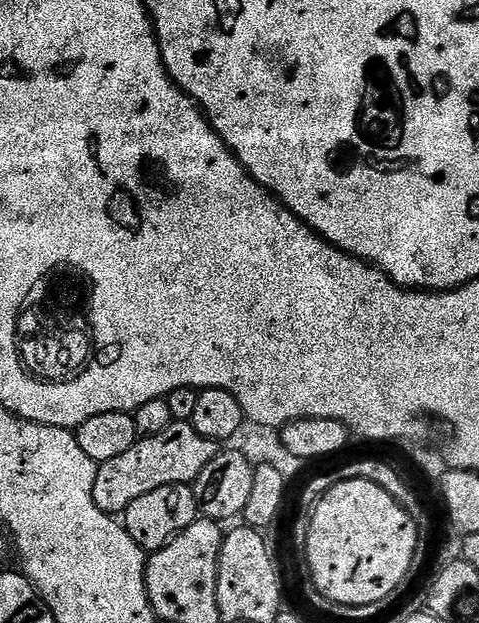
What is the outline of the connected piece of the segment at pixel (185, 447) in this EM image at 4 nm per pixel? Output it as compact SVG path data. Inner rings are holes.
M172 422L167 429L159 432L159 436L138 437L136 444L127 448L123 456L100 463L95 476L93 499L104 514L124 515L131 500L139 500L139 496L147 496L147 492L155 492L155 488L196 482L203 468L215 460L218 452L218 443L199 436L190 423Z

